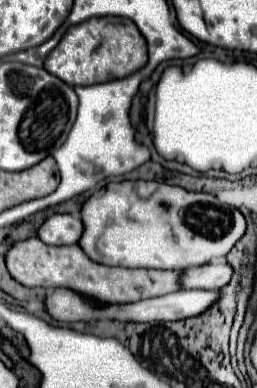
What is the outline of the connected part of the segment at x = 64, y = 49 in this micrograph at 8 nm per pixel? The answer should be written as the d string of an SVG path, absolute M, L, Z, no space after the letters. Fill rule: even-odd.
M105 16L105 18L91 18L91 20L85 20L85 22L77 24L77 26L71 26L65 32L63 40L57 44L57 48L47 56L45 70L55 74L57 78L67 82L69 86L83 86L83 84L91 86L91 84L101 84L101 82L125 78L131 72L135 72L137 68L143 68L145 62L147 62L147 42L139 34L139 28L127 18Z

